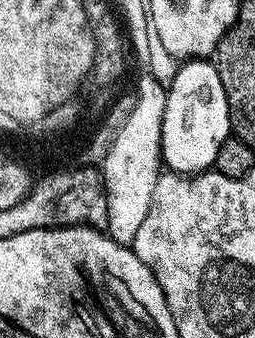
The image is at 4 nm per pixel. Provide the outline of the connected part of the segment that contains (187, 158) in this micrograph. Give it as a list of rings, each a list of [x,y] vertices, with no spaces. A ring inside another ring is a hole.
[[[189,59],[181,62],[177,75],[167,86],[166,117],[162,117],[160,158],[169,172],[191,177],[213,166],[222,141],[232,135],[230,109],[222,77],[218,77],[215,62],[208,59]]]

